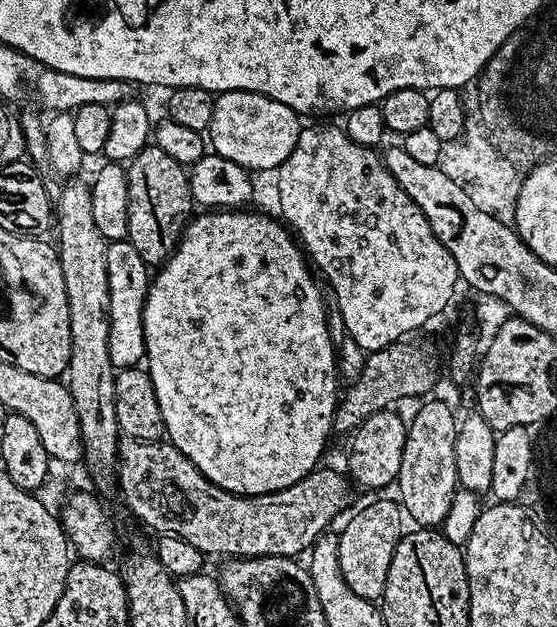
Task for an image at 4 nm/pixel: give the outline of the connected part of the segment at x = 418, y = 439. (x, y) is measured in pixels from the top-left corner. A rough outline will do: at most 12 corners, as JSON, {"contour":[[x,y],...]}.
{"contour":[[447,402],[408,418],[395,482],[417,527],[440,526],[459,489]]}

